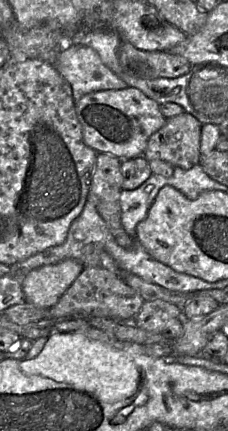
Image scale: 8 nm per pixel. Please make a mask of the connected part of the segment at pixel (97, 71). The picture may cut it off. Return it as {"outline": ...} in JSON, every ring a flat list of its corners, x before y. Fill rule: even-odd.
{"outline":[[72,45,62,48,54,65,70,84,75,104,90,92,128,87,103,64,98,53,88,46]]}

